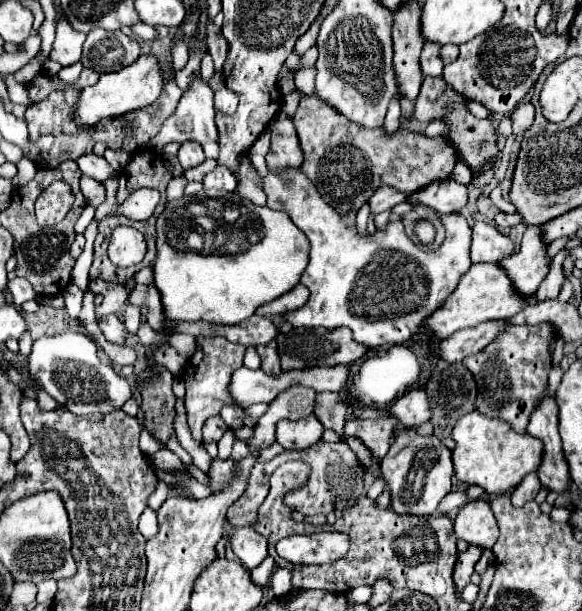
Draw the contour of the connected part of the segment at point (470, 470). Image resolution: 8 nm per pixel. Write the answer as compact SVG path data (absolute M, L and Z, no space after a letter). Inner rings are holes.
M477 409L457 421L453 429L453 439L457 447L451 457L457 479L467 485L479 485L487 493L499 495L511 491L527 473L537 471L537 467L541 465L543 443L539 439L529 433L519 435L517 431L513 431L513 427L509 427L509 423L501 419L489 419Z

